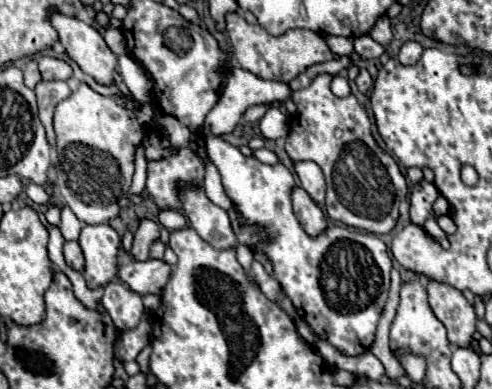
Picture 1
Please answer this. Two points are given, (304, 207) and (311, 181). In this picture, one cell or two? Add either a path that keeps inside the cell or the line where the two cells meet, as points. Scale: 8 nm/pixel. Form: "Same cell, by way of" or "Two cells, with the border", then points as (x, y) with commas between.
Two cells, with the border (301, 187), (303, 187), (303, 190), (307, 192), (307, 194), (318, 205), (323, 206)

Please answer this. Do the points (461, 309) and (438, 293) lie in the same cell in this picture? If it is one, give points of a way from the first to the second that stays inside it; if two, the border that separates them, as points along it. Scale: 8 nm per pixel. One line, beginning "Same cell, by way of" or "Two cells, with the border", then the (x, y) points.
Same cell, by way of (449, 302)

